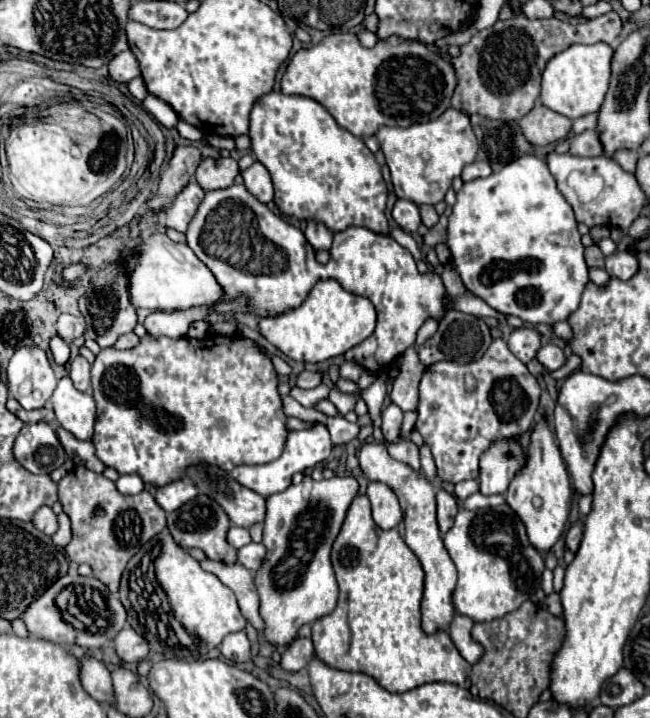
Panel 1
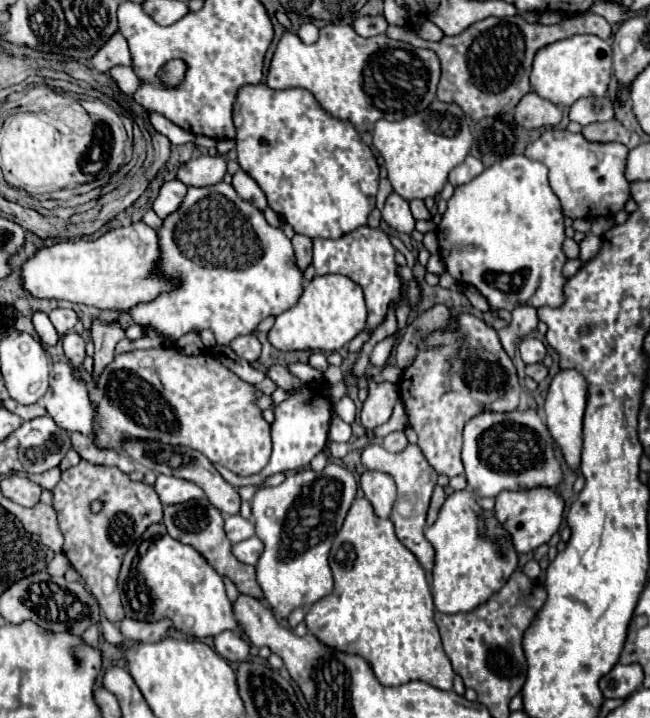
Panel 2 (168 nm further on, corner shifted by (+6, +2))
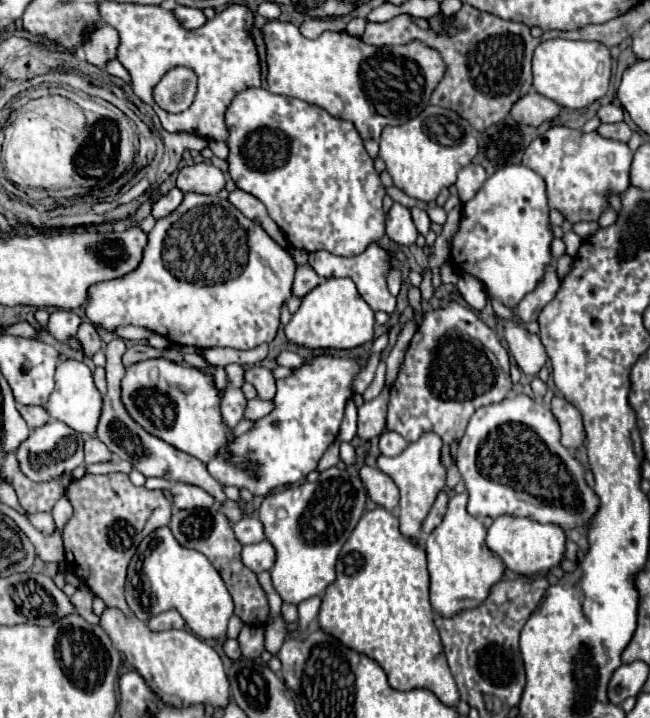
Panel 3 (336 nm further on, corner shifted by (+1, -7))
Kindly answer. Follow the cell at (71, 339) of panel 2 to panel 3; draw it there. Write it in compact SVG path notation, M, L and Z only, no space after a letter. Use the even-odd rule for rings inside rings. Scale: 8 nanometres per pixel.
M83 322L77 332L77 342L85 356L93 356L101 348L101 338L91 322Z

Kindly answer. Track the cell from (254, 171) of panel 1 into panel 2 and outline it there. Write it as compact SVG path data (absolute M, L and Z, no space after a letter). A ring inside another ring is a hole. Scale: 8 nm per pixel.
M238 171L238 173L234 175L234 179L232 179L232 187L236 189L236 193L238 193L244 201L252 203L252 205L258 207L260 211L266 209L266 197L264 197L264 193L262 193L262 189L258 187L258 183L256 183L248 173Z

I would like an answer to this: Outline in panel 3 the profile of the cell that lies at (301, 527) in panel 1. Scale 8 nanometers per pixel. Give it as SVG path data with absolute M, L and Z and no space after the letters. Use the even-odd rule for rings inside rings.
M335 466L321 472L317 482L289 486L283 492L265 496L259 508L259 520L265 528L265 538L277 552L271 582L285 604L297 606L307 598L323 596L327 586L335 582L339 550L357 526L365 500L367 492L361 478Z

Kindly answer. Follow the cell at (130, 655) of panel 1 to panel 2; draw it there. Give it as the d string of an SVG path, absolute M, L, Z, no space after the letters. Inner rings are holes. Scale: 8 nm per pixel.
M124 619L120 623L120 631L126 639L136 641L136 643L154 643L158 641L164 633L168 633L172 629L172 621L170 619L160 619L156 623L144 623L144 621L136 621L136 619Z

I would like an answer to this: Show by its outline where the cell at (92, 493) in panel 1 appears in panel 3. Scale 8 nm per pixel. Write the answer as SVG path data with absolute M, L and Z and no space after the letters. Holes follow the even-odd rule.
M111 472L111 474L103 474L103 476L85 474L81 480L71 482L67 488L67 500L73 506L73 516L65 524L65 564L67 564L67 570L73 572L79 580L83 580L83 584L87 584L91 588L91 592L95 596L99 596L109 608L119 608L125 616L131 614L131 610L125 602L125 596L123 596L125 574L127 574L129 560L133 558L133 554L137 550L135 546L141 542L139 538L131 538L131 532L141 530L141 534L143 534L143 526L149 520L149 516L153 514L153 510L157 508L159 498L161 498L161 490L135 488L131 484L129 476L123 472Z

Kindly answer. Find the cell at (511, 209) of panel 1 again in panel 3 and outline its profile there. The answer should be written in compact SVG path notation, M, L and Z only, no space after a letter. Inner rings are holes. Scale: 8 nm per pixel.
M523 164L505 166L497 170L493 176L485 180L485 184L479 188L479 192L463 204L463 216L457 234L451 242L451 266L457 274L471 274L479 282L483 282L487 296L497 298L507 308L517 308L517 304L533 292L543 276L547 266L551 264L551 220L549 220L549 200L547 200L547 188L545 180L533 172L531 168L525 168Z

